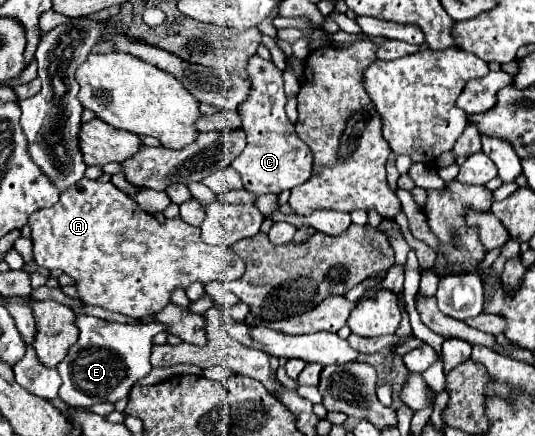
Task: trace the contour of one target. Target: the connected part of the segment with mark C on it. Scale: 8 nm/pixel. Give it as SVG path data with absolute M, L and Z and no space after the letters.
M254 54L246 64L246 74L250 80L250 92L248 98L238 106L238 114L242 118L242 128L248 134L248 146L232 162L232 168L240 172L244 188L250 192L258 192L258 196L292 190L312 174L312 150L296 136L294 124L284 112L286 94L282 72L272 60L264 60Z

